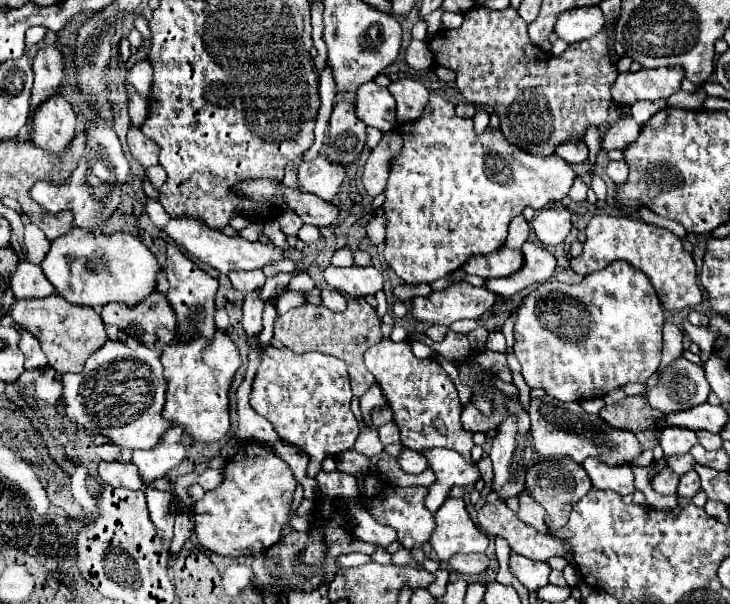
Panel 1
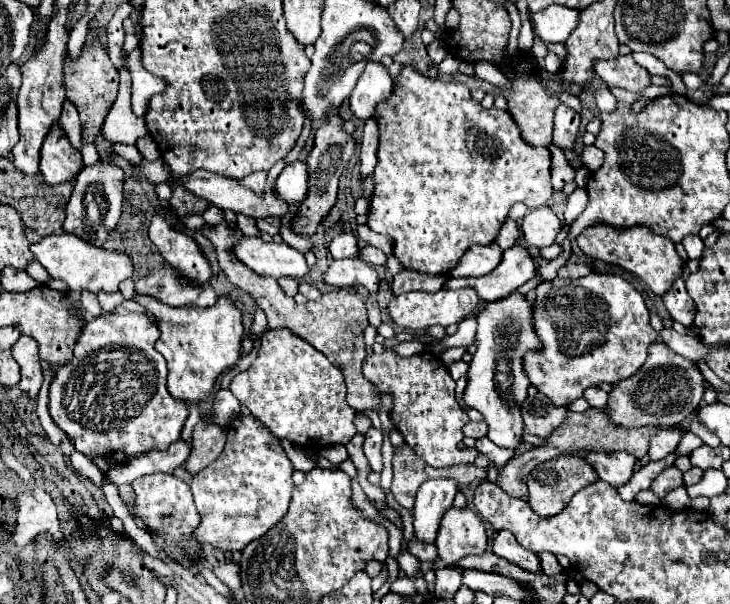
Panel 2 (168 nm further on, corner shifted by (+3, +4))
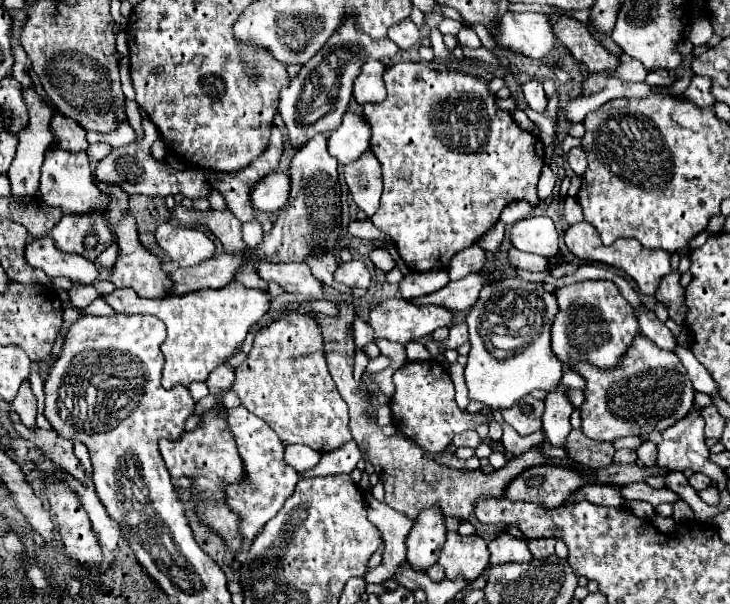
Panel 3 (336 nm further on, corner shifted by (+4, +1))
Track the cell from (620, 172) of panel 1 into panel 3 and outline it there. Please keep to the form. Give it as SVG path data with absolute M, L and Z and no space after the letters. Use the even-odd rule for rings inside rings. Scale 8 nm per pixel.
M574 147L568 151L568 163L576 175L582 175L586 171L588 161L586 161L586 153L582 151L582 147Z

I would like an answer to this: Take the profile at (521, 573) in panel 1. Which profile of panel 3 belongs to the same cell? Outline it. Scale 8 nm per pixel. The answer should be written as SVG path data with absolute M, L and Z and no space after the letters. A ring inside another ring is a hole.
M500 533L490 545L490 563L530 563L532 555L524 539L514 539L514 535Z

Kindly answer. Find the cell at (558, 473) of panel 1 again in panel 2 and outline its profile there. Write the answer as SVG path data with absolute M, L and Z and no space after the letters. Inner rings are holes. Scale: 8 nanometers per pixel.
M563 454L563 456L557 456L553 460L539 464L535 470L531 470L531 474L527 478L527 488L529 488L527 502L539 516L555 516L569 504L569 500L575 492L579 492L581 488L585 488L597 480L599 480L599 474L591 468L591 464L587 464L585 458Z

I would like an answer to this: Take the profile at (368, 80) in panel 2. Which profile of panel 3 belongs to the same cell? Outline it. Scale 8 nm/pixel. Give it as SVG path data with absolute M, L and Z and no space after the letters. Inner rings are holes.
M366 59L362 73L354 81L354 99L358 105L368 103L380 103L386 99L386 87L384 87L384 75L386 67L376 59Z

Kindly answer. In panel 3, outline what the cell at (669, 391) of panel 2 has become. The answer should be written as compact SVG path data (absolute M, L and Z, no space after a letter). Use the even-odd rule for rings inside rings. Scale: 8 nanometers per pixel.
M644 335L634 339L622 367L616 367L614 371L598 371L598 367L582 363L582 367L576 367L576 373L588 383L588 389L584 391L586 403L580 407L582 431L596 441L664 431L694 409L696 391L680 359L672 351L662 351Z

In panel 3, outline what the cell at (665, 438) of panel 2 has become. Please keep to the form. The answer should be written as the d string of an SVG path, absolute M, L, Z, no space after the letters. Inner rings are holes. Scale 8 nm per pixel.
M646 441L646 443L644 443L636 453L638 453L638 459L640 459L646 467L656 465L656 455L658 455L658 451L656 451L656 443Z

